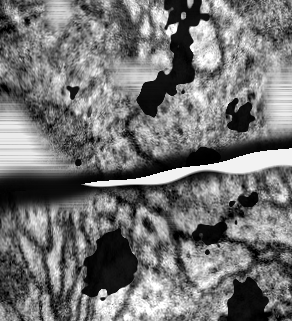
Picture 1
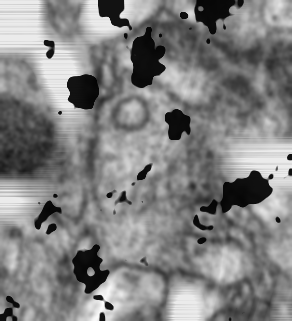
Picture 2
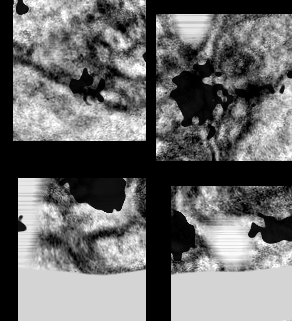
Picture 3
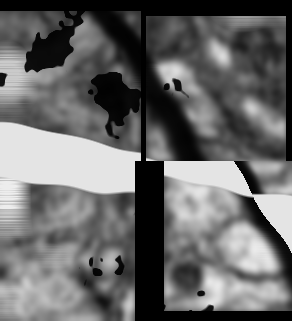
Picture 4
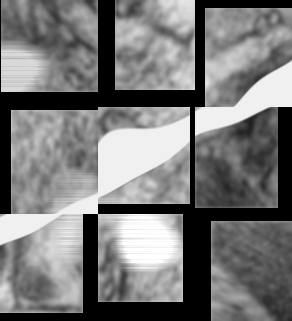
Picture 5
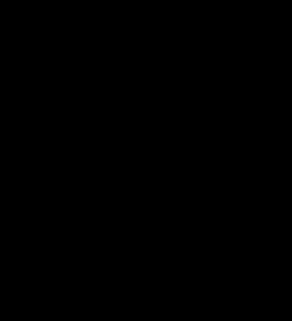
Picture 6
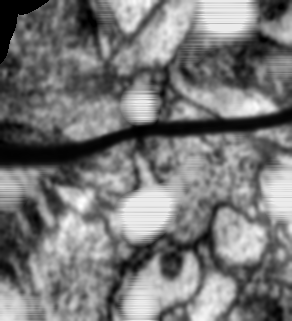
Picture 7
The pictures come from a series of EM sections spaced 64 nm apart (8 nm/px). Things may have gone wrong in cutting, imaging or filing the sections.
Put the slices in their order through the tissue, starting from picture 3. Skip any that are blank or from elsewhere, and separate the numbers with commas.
3, 4, 7, 2, 5, 1

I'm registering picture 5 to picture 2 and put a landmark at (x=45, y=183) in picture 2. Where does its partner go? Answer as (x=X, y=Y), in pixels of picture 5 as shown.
(x=260, y=231)

